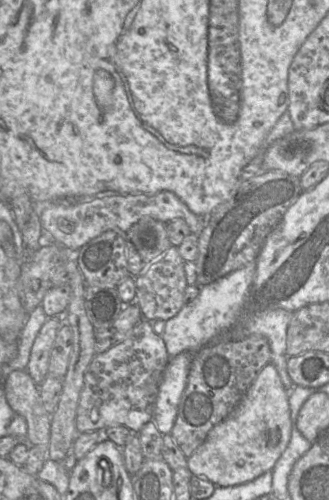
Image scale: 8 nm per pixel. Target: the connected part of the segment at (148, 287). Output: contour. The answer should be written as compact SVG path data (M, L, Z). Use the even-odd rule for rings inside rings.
M171 246L139 276L135 277L135 303L139 306L145 320L166 322L182 309L184 306L184 292L188 286L184 263L185 261L178 252L178 247Z

